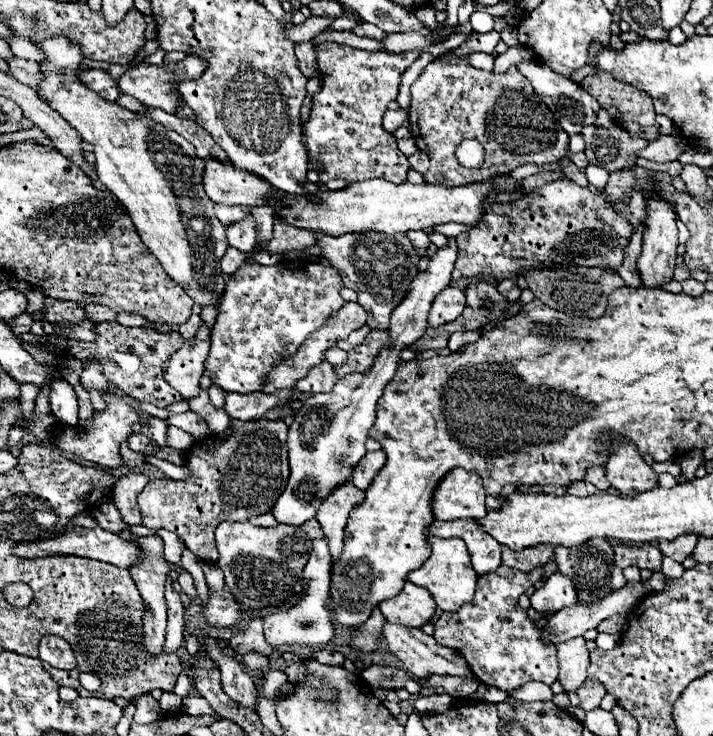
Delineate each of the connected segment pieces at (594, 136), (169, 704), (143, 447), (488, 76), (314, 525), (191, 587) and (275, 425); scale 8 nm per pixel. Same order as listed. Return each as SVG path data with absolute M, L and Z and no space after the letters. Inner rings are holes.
M599 110L597 122L589 128L583 128L583 138L587 142L585 154L591 164L599 164L609 172L635 168L637 152L645 148L649 142L639 136L631 136L625 128L619 128L615 120L607 116L607 112Z
M163 692L163 696L159 698L159 706L163 710L163 714L175 714L181 708L181 698L175 696L173 692Z
M131 434L129 438L129 448L135 452L153 452L151 440L145 434Z
M445 54L435 58L431 64L427 64L427 68L421 72L417 82L411 86L409 122L411 122L411 134L419 150L423 150L431 160L429 170L423 174L425 182L429 184L461 186L473 180L479 182L497 174L513 172L515 168L527 162L533 162L533 164L557 162L567 154L567 148L569 148L569 136L563 132L553 112L543 104L543 100L539 100L529 80L515 66L511 66L505 74L495 74L495 72L477 70L467 62L465 56L459 58L455 54L449 54L449 56ZM465 138L475 138L485 148L485 166L481 166L479 170L467 170L455 158L455 148Z
M311 518L311 520L307 520L307 524L301 524L299 526L311 540L317 540L317 538L323 538L323 530L321 530L321 526L319 526L319 522L315 520L315 518Z
M183 570L183 572L179 574L177 582L179 582L181 590L183 590L189 598L193 598L193 596L195 596L195 584L193 584L193 578L191 578L191 574L189 574L189 572L185 572L185 570Z
M231 420L231 436L227 440L219 440L217 448L211 446L213 436L207 436L205 440L197 440L187 456L185 466L189 468L189 478L185 480L171 480L171 478L159 478L151 480L143 492L139 494L139 508L143 512L143 524L147 528L165 528L175 532L201 560L215 562L217 560L217 548L213 532L215 528L225 522L237 522L237 520L249 520L251 516L265 514L273 508L275 500L283 492L287 478L289 478L289 462L287 462L287 424L283 420Z

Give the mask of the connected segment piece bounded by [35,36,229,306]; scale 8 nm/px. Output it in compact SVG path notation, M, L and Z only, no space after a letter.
M67 36L41 40L35 46L45 54L45 60L39 62L37 94L55 108L85 142L93 144L97 180L127 208L141 240L157 256L165 272L179 282L197 304L205 306L217 302L225 290L219 262L229 244L225 228L215 216L215 202L203 190L203 166L207 158L199 158L195 146L175 130L165 128L149 116L121 108L117 102L95 96L95 92L79 80L79 66L85 56Z

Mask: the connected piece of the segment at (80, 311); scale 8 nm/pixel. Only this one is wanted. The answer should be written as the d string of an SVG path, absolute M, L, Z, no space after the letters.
M45 298L45 312L47 312L47 320L51 322L79 324L81 320L87 318L83 306L67 300L55 300L55 298Z

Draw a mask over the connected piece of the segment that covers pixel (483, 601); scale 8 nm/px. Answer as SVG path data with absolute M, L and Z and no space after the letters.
M505 564L487 576L479 576L471 606L461 606L459 612L453 614L443 612L433 624L433 638L443 646L461 650L473 674L487 686L507 692L517 690L527 682L543 682L551 686L559 674L557 648L553 644L543 644L543 630L519 606L519 596L541 578L543 568L519 572Z

